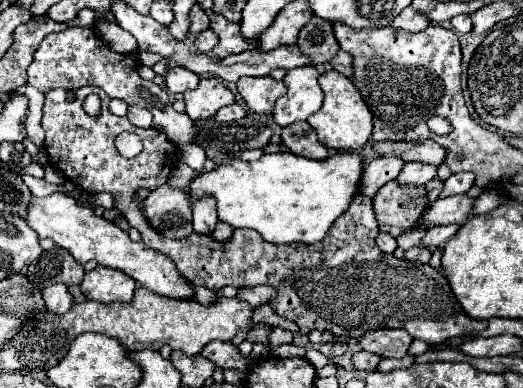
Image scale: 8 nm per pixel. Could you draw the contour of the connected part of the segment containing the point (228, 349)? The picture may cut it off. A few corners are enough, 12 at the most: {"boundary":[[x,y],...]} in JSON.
{"boundary":[[209,342],[201,356],[221,368],[247,372],[251,358],[231,342]]}

